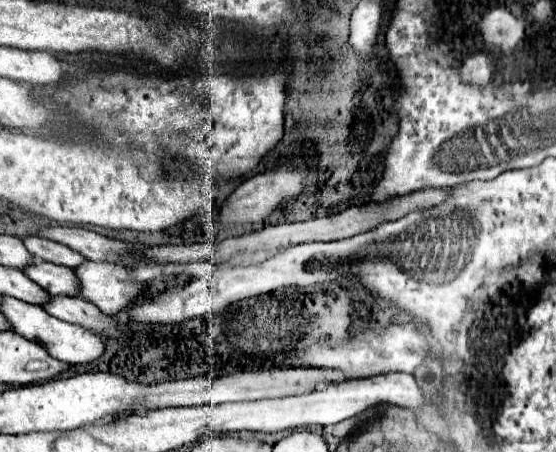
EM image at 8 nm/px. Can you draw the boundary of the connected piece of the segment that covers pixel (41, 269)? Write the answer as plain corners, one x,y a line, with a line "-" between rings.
39,259
25,267
23,271
29,279
33,279
51,295
79,295
79,279
75,279
73,269

